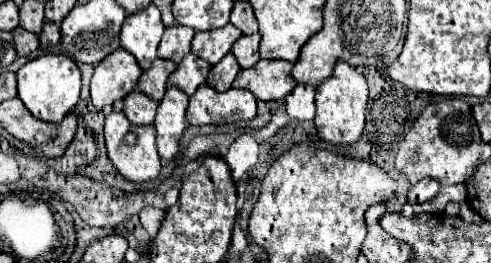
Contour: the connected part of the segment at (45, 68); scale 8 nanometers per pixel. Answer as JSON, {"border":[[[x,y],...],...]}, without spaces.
{"border":[[[43,54],[29,60],[17,70],[17,92],[25,108],[39,120],[61,122],[67,112],[77,104],[81,92],[81,72],[77,64],[65,54]]]}

